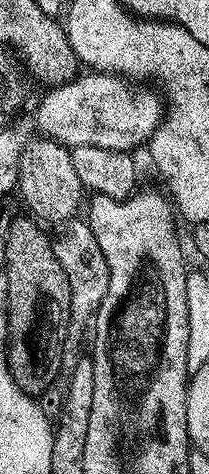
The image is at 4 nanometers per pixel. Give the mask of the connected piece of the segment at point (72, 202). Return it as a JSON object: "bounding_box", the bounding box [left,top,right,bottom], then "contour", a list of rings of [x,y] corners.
{"bounding_box":[16,136,83,224],"contour":[[[37,136],[34,142],[33,139],[26,141],[21,149],[16,189],[19,194],[21,190],[21,198],[30,210],[26,211],[41,224],[65,222],[68,218],[74,217],[80,211],[77,209],[80,206],[82,209],[83,206],[83,187],[79,176],[75,176],[75,166],[71,164],[70,147],[62,146],[52,138]]]}

